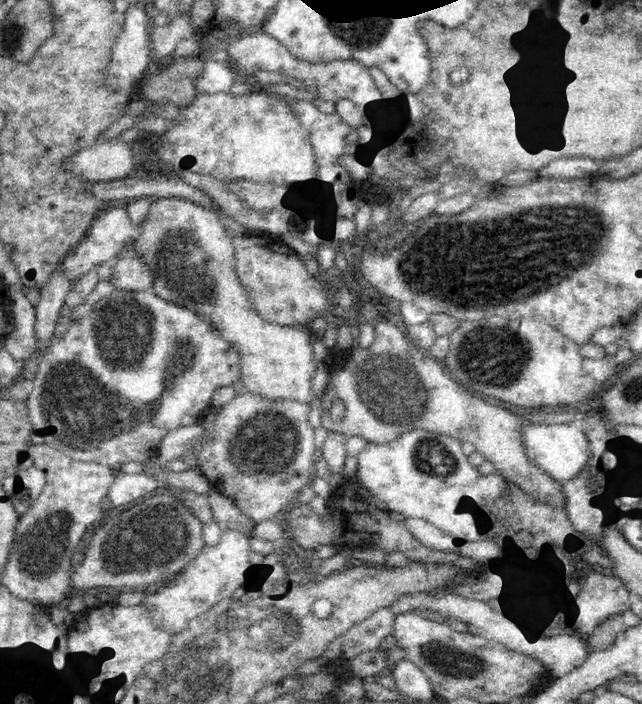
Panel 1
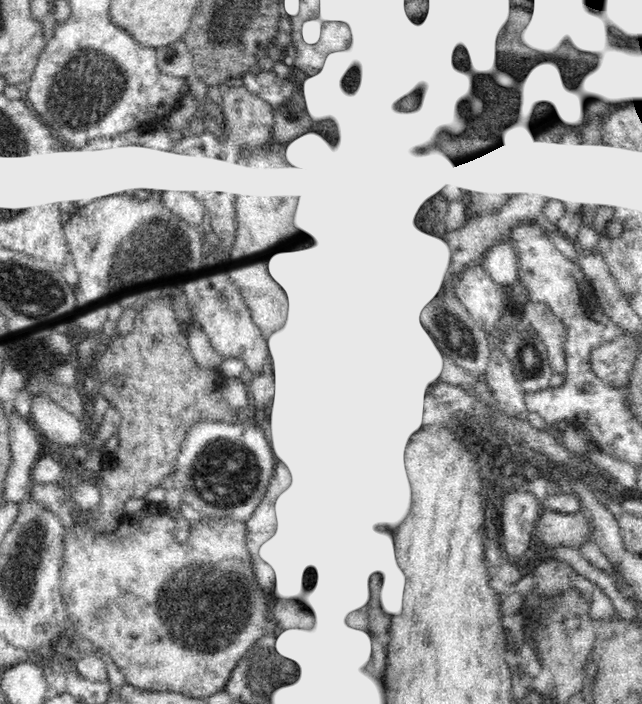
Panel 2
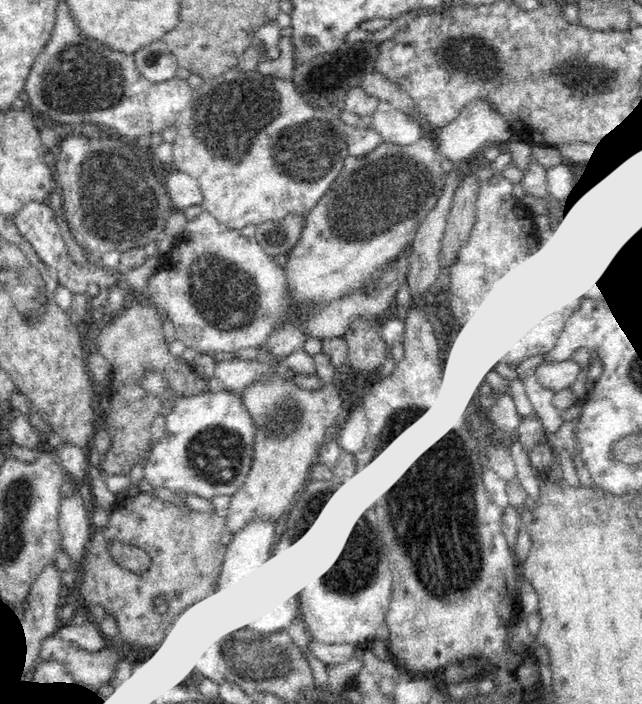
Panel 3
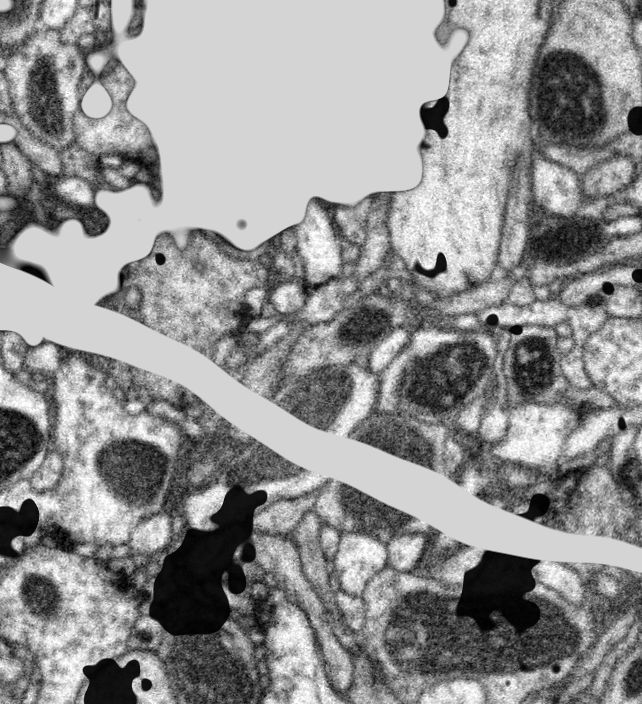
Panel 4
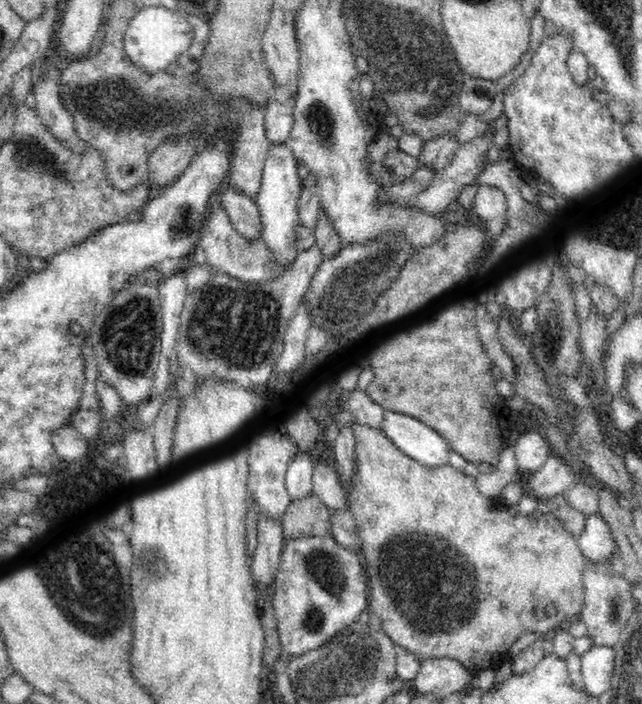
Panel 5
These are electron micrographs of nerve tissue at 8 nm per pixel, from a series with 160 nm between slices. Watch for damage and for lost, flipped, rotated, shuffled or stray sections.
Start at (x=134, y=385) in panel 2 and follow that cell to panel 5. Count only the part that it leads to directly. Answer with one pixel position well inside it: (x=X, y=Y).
(x=426, y=357)

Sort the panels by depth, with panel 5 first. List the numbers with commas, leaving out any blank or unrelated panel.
5, 4, 2, 3, 1

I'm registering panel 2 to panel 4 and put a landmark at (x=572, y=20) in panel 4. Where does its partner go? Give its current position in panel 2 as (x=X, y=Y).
(x=540, y=689)

